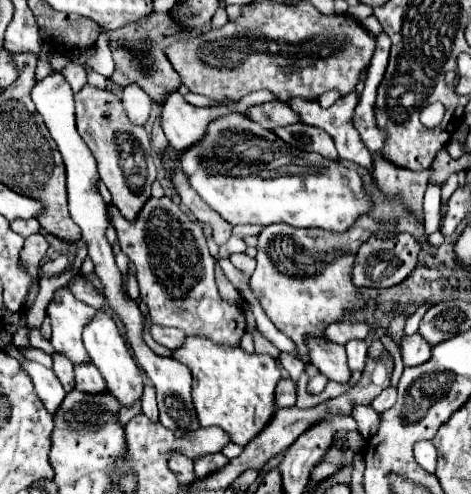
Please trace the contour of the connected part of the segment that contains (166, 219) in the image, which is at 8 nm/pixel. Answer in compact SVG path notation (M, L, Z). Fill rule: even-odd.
M152 197L134 225L122 221L114 205L110 205L110 213L122 253L126 253L136 265L140 299L146 303L152 323L162 327L178 327L186 335L206 337L216 345L238 347L246 331L244 311L220 297L214 275L216 263L208 253L200 225L190 223L186 213L182 213L180 207L168 197Z

